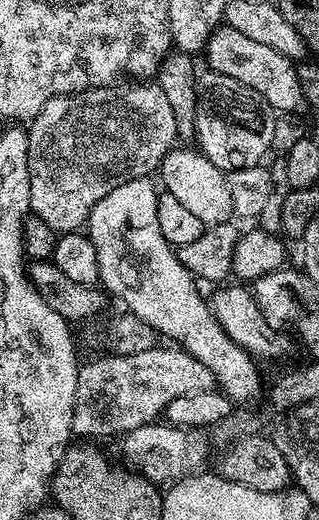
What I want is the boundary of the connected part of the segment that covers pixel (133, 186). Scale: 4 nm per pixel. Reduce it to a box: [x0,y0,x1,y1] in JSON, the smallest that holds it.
[86,177,262,404]

